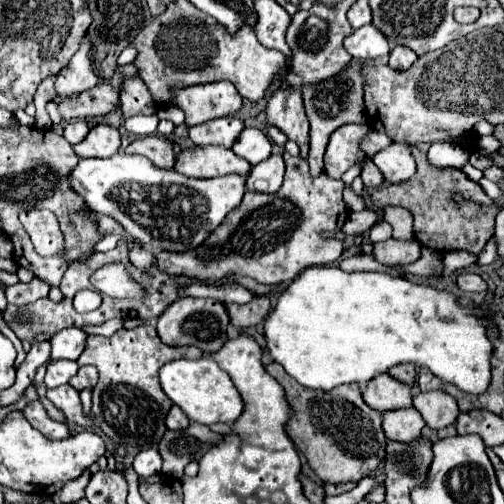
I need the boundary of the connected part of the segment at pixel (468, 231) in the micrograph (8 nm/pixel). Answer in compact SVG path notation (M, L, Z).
M410 147L412 155L416 159L418 171L412 179L408 179L402 185L388 185L382 189L376 189L372 193L372 203L378 209L384 209L388 205L396 205L396 207L404 207L412 213L414 217L414 235L418 239L418 243L430 251L456 251L456 249L466 249L470 253L480 253L486 245L486 241L494 235L494 209L486 209L482 213L480 219L464 219L462 213L458 211L458 207L450 201L452 193L462 193L464 197L478 201L478 203L490 203L490 197L486 195L486 191L470 181L460 169L434 169L428 163L426 151L420 151L418 147Z

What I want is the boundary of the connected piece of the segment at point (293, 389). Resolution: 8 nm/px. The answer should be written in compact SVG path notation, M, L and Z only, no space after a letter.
M270 363L266 371L284 387L286 399L294 409L288 421L288 433L304 457L308 455L308 465L322 483L358 483L384 461L386 437L382 431L382 415L362 401L356 383L340 385L330 391L316 391L298 385L280 363Z

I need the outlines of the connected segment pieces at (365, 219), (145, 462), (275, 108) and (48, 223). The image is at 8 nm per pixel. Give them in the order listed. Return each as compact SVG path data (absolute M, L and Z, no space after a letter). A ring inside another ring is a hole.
M362 209L360 213L350 213L348 221L344 223L342 231L346 235L360 235L368 229L372 229L372 225L378 221L378 211L376 209Z
M144 449L134 457L134 471L140 477L152 477L158 475L162 469L162 457L156 449Z
M278 89L266 107L268 123L276 125L288 139L298 143L300 157L308 157L308 119L304 113L302 95L296 89Z
M22 211L20 221L30 235L36 252L45 257L59 255L64 250L64 237L58 219L50 211Z

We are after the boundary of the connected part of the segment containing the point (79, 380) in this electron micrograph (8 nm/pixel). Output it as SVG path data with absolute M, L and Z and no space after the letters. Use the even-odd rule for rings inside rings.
M82 365L82 367L78 369L78 373L70 379L70 385L76 387L78 391L82 391L82 389L86 389L86 387L94 387L96 381L98 381L96 369L94 369L92 365Z

